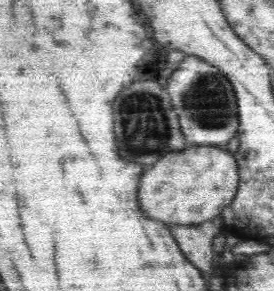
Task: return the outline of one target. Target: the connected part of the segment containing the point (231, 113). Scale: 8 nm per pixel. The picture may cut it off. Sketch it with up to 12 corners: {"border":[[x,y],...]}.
{"border":[[187,55],[166,86],[189,145],[235,144],[237,99]]}

